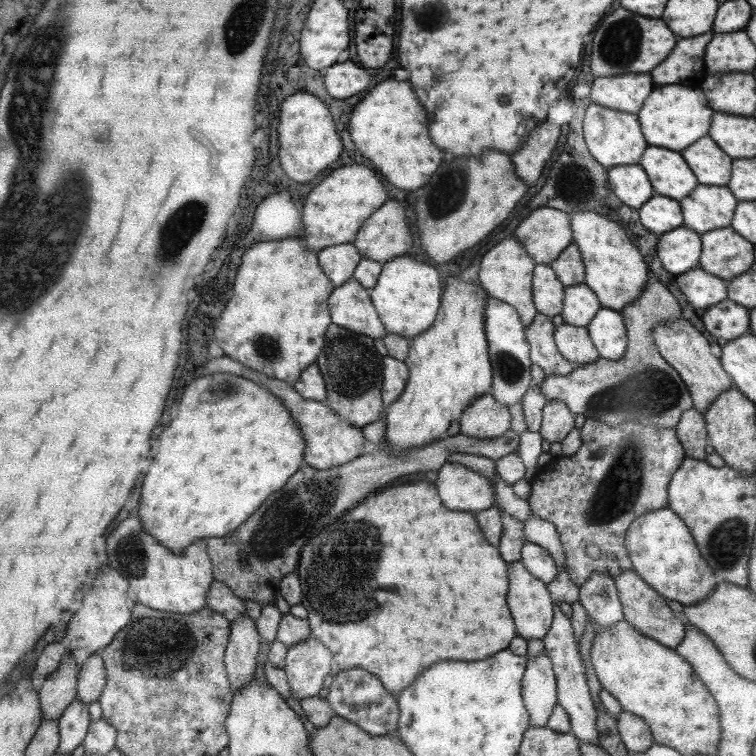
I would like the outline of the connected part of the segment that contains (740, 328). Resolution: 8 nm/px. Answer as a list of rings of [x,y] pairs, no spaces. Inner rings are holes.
[[[730,300],[704,311],[702,320],[704,328],[716,338],[735,341],[748,332],[748,310]]]

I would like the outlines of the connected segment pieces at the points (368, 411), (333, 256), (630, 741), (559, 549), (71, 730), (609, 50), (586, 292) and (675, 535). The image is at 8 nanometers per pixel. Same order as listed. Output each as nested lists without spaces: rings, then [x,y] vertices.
[[[333,322],[327,329],[327,342],[324,346],[322,356],[319,358],[318,364],[321,366],[324,377],[324,384],[326,386],[327,397],[324,402],[332,407],[342,418],[348,419],[354,426],[360,427],[368,426],[370,422],[376,422],[380,418],[386,418],[387,414],[384,412],[382,406],[383,392],[382,385],[382,355],[376,348],[375,340],[372,340],[368,335],[356,333],[350,329],[338,326]]]
[[[353,243],[330,246],[320,250],[319,266],[323,268],[336,287],[350,281],[356,266],[363,260]]]
[[[624,710],[616,722],[621,740],[629,753],[646,753],[656,744],[651,728],[639,715]]]
[[[530,513],[524,520],[524,525],[526,526],[527,542],[544,547],[544,550],[547,550],[551,557],[555,559],[558,572],[565,568],[567,558],[565,557],[565,550],[562,546],[560,535],[554,524]]]
[[[74,700],[67,706],[59,723],[60,754],[72,754],[80,744],[83,744],[90,727],[89,705],[81,700]]]
[[[618,8],[612,12],[594,34],[591,71],[595,78],[622,76],[623,74],[648,74],[674,50],[678,36],[674,35],[662,20],[644,16],[632,16],[629,10]]]
[[[586,282],[577,286],[566,288],[566,296],[563,302],[562,318],[564,323],[587,327],[595,319],[602,309],[599,297]]]
[[[669,507],[643,514],[632,522],[627,530],[627,553],[631,557],[632,570],[636,571],[664,598],[676,600],[683,606],[700,604],[720,583],[711,565],[696,548],[691,529]]]

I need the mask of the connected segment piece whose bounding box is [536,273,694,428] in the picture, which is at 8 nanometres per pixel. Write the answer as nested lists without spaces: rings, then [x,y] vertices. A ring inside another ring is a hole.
[[[649,273],[647,286],[644,287],[638,301],[624,307],[620,313],[626,320],[627,337],[629,338],[626,354],[620,360],[611,361],[600,356],[595,363],[577,365],[571,374],[548,376],[536,388],[540,388],[539,391],[546,400],[566,402],[572,414],[593,415],[593,418],[608,426],[618,426],[627,419],[631,419],[640,423],[640,426],[675,428],[682,420],[683,413],[693,408],[694,402],[687,384],[683,382],[678,371],[660,354],[658,343],[654,339],[654,330],[663,322],[680,318],[680,302],[664,284],[660,283],[660,280],[656,279],[656,276]]]

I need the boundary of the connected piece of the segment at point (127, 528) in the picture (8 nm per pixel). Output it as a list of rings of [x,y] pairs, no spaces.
[[[136,516],[120,522],[108,536],[108,564],[131,582],[131,597],[164,612],[190,614],[207,606],[207,594],[215,580],[210,555],[206,538],[194,541],[177,555],[150,536]]]

